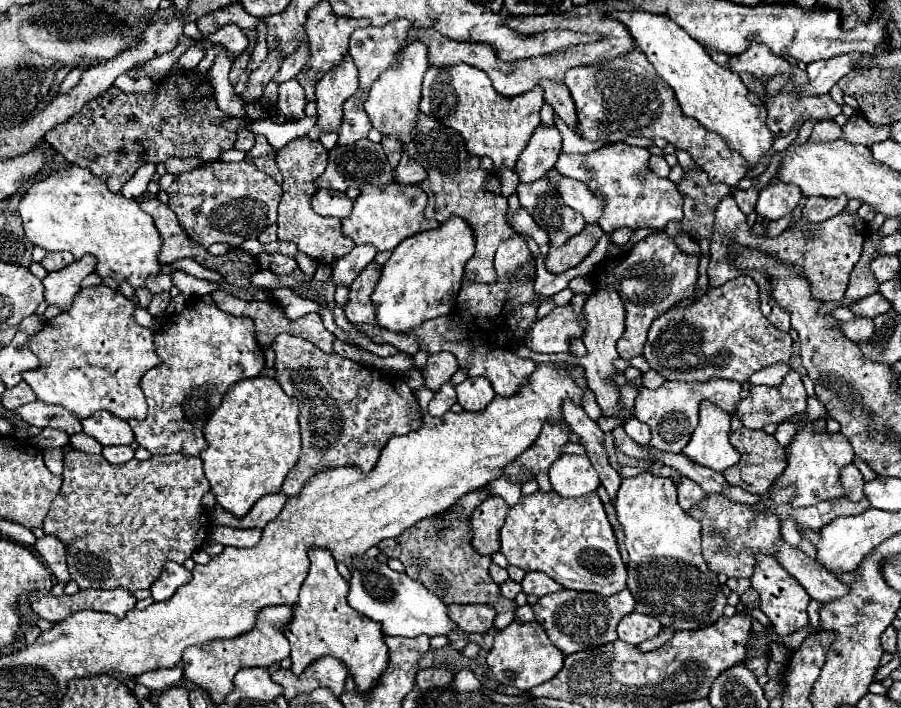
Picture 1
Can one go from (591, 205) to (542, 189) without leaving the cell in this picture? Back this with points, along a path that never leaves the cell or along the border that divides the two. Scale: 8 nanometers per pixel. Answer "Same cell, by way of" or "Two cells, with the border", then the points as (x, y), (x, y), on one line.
Two cells, with the border (546, 176), (551, 182), (555, 183), (555, 188), (559, 191), (559, 194), (562, 194), (563, 202), (582, 215), (587, 224)

